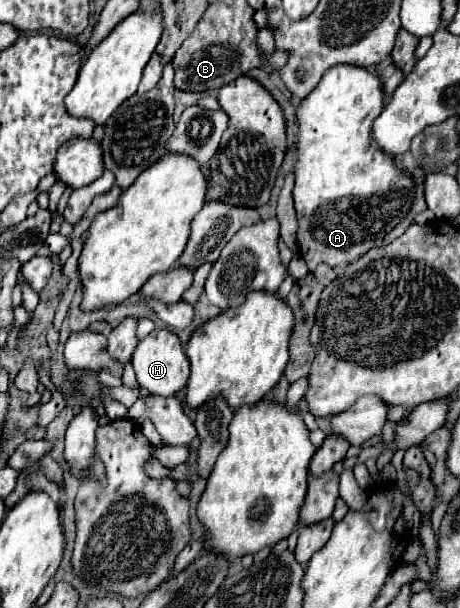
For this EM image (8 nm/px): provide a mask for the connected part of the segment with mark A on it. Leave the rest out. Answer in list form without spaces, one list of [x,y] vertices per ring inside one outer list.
[[[333,66],[325,72],[317,88],[297,106],[297,162],[295,162],[295,188],[293,200],[299,218],[299,254],[309,270],[319,264],[339,266],[349,264],[363,256],[369,248],[377,246],[409,212],[413,206],[413,180],[395,168],[393,156],[379,150],[371,140],[371,124],[381,114],[383,86],[377,74],[357,66]]]

